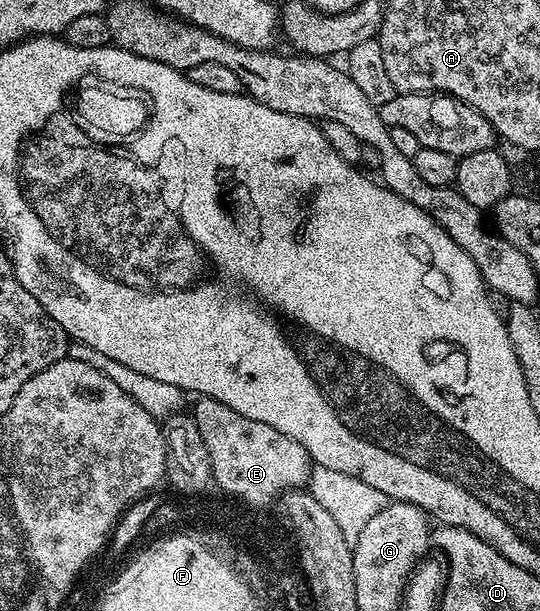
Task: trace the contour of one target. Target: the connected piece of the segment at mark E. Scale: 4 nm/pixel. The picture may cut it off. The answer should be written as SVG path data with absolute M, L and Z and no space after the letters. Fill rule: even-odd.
M197 397L195 401L191 416L200 422L200 431L208 438L208 450L216 458L216 479L224 482L225 488L236 490L244 498L260 498L272 504L287 490L307 487L314 463L298 440L278 432L278 428L270 428L270 424L241 416L234 408L226 408L226 404L213 398Z

